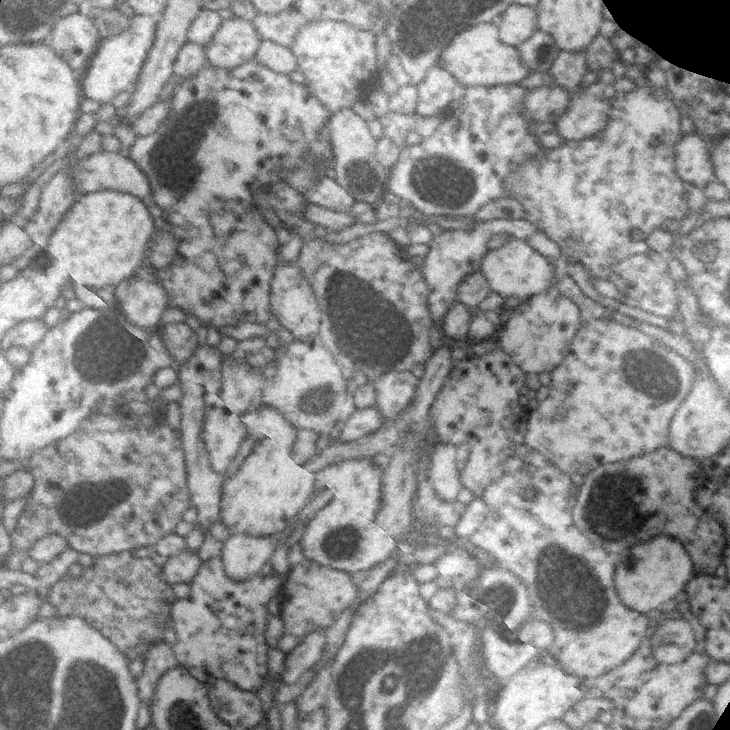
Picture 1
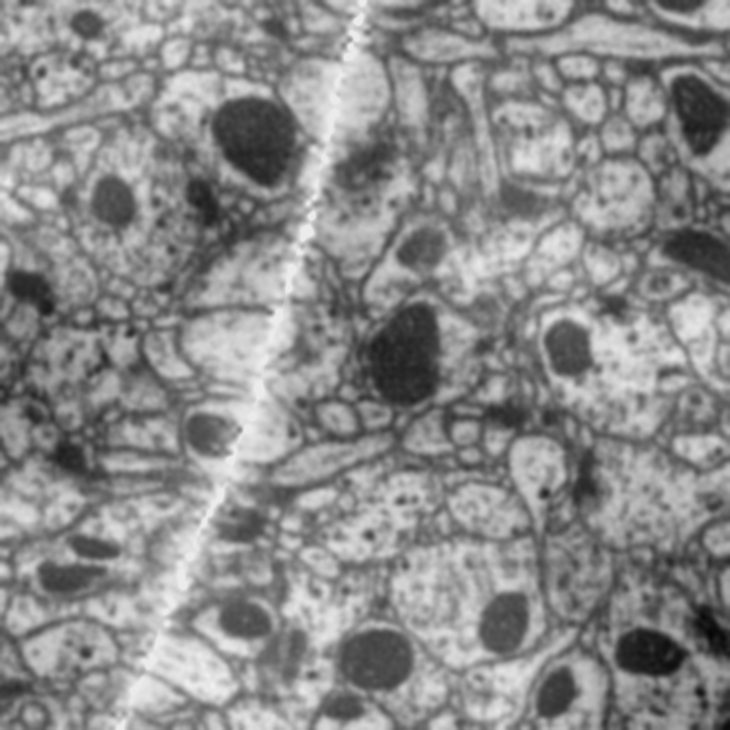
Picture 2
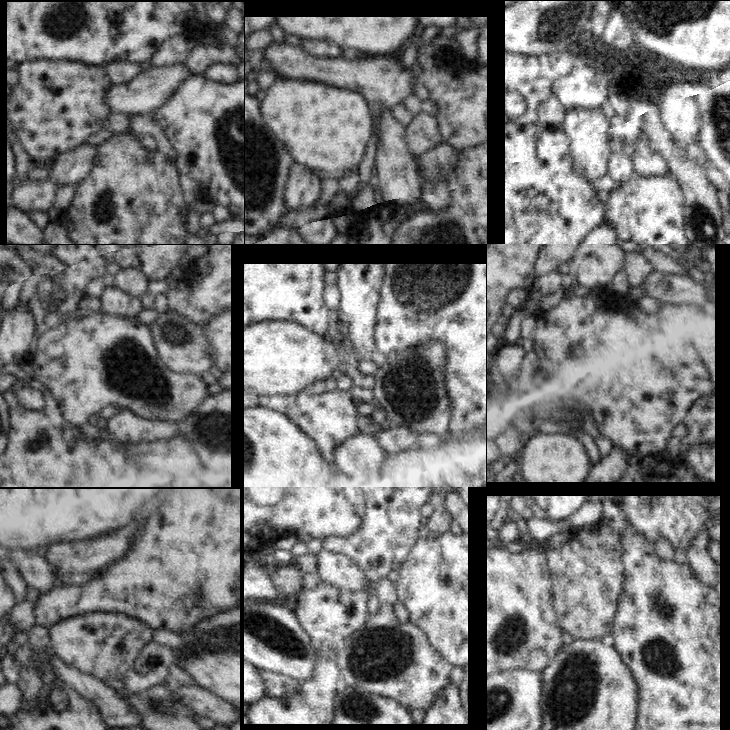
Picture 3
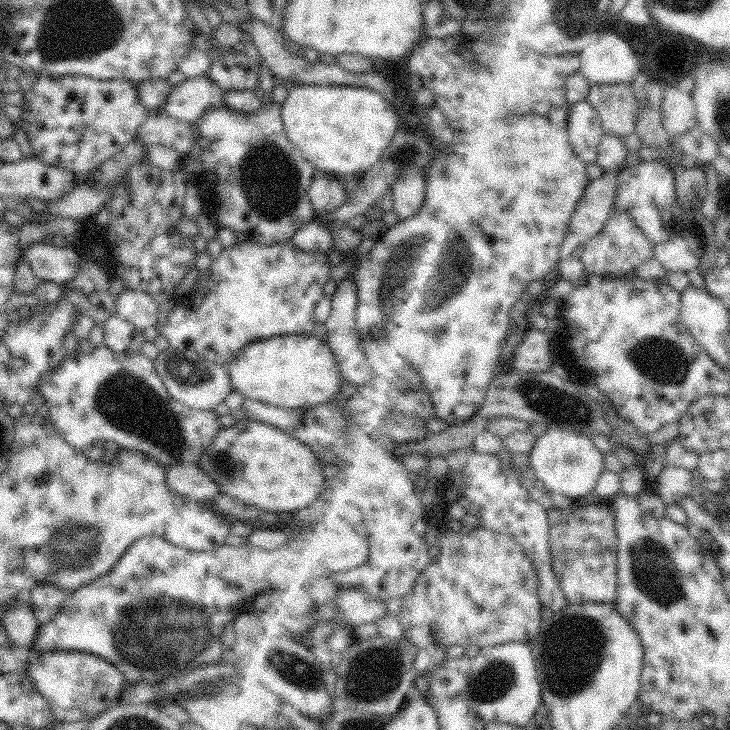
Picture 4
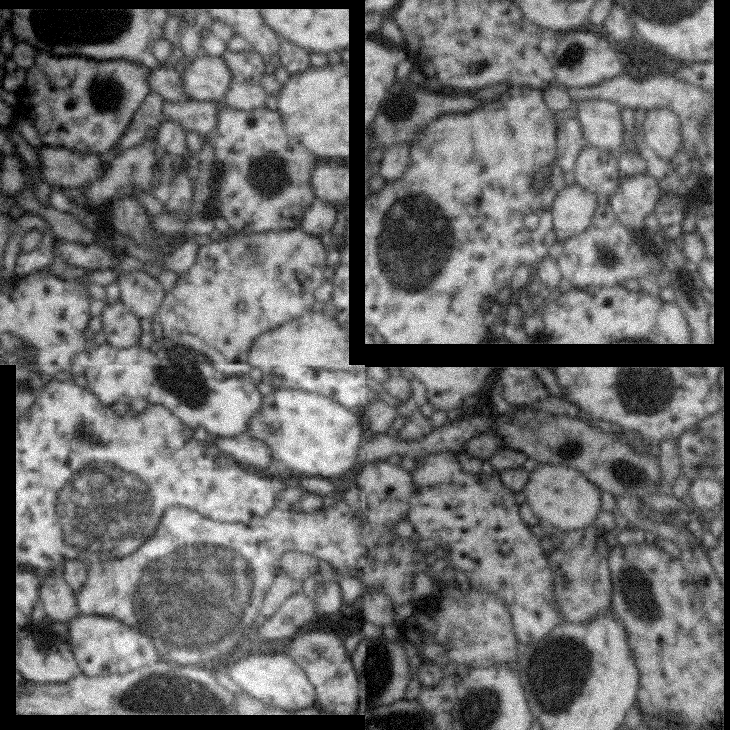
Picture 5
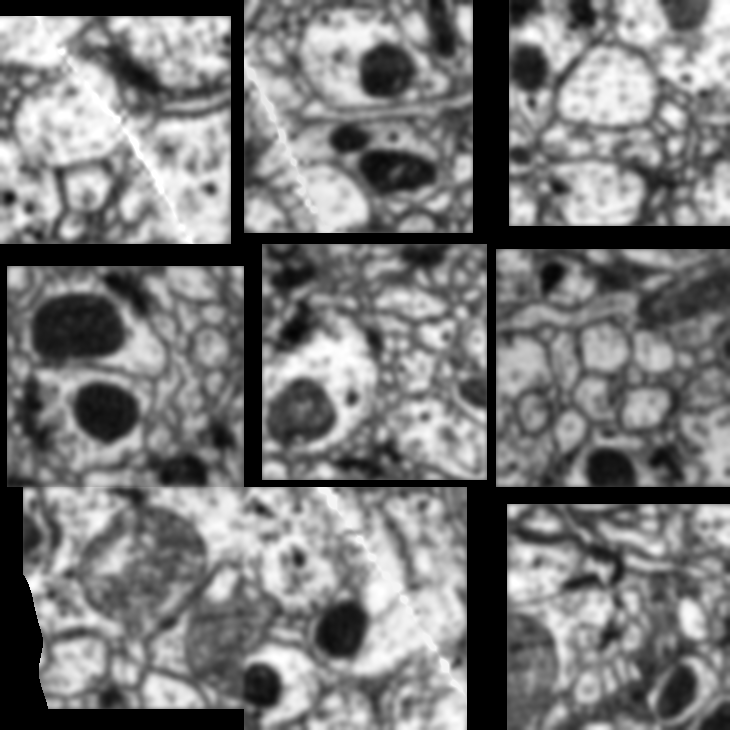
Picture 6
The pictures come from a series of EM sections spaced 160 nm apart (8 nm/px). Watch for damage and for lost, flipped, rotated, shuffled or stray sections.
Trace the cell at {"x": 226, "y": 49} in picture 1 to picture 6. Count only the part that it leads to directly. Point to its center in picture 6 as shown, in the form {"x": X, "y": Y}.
{"x": 605, "y": 348}

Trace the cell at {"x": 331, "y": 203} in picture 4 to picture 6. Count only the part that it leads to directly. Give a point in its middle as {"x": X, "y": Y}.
{"x": 87, "y": 188}

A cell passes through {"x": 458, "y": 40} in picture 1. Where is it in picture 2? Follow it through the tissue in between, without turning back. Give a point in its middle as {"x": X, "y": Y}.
{"x": 692, "y": 318}

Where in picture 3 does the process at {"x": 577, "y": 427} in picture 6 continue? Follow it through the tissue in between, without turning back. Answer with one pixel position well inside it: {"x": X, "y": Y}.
{"x": 560, "y": 246}

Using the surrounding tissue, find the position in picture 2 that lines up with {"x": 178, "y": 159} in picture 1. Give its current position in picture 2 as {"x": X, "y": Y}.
{"x": 443, "y": 106}

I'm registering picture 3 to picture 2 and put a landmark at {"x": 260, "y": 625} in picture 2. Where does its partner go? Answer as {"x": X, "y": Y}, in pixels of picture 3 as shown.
{"x": 263, "y": 619}

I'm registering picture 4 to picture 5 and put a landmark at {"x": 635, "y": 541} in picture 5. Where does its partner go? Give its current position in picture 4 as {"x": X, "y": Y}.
{"x": 650, "y": 513}

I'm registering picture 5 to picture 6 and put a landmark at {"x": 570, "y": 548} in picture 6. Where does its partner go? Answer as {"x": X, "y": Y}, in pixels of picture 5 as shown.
{"x": 295, "y": 483}

